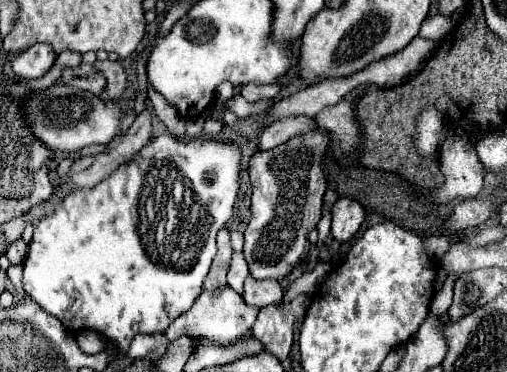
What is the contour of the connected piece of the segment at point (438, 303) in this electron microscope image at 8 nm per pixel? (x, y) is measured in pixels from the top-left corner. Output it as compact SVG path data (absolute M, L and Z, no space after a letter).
M449 275L446 278L446 281L443 284L443 287L440 291L436 292L431 305L430 311L433 311L436 315L444 315L448 311L452 299L453 299L453 290L452 287L455 281L458 279L456 275Z

